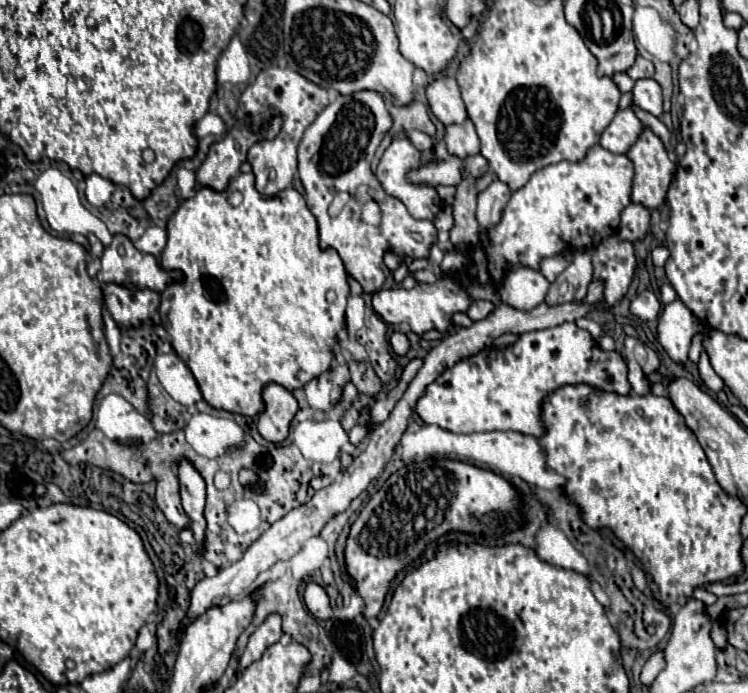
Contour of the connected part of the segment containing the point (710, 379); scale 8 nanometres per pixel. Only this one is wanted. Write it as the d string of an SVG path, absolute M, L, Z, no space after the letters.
M704 351L700 353L698 371L700 371L700 379L704 381L704 385L706 385L708 389L712 389L714 393L720 391L720 389L724 389L724 381L722 381L722 379L718 377L718 373L712 369L712 365L710 365L710 361L708 361L708 355L706 355Z

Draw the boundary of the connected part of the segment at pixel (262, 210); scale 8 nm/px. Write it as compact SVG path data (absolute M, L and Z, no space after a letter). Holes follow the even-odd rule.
M252 173L238 175L236 179L230 181L228 189L222 191L222 193L212 191L208 187L198 187L198 191L192 199L180 203L178 211L172 215L166 229L168 229L168 243L162 251L160 265L164 269L180 269L184 273L184 281L172 283L172 285L168 285L166 291L162 291L162 303L170 307L170 311L168 311L168 323L170 323L168 333L172 337L174 351L184 359L184 363L194 373L194 377L198 381L198 387L202 391L202 397L206 399L208 405L212 405L214 409L224 409L224 411L232 411L232 413L240 413L240 415L258 415L258 413L264 411L262 389L268 383L278 383L278 385L286 387L288 391L294 391L294 389L304 387L308 381L318 379L320 375L324 375L332 369L334 343L338 339L338 331L344 329L344 311L346 311L346 299L350 295L350 285L348 285L348 275L346 275L346 269L344 269L338 253L332 251L332 249L324 249L324 251L320 249L316 217L310 213L304 197L296 189L288 187L274 197L260 195L254 187L254 175ZM232 191L242 193L242 203L238 207L232 207L228 203L228 193L232 193Z

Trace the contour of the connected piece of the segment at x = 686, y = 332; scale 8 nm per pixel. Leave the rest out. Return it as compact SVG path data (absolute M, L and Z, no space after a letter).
M680 299L668 303L658 319L658 341L676 363L684 365L694 333L702 331L700 319L680 303Z

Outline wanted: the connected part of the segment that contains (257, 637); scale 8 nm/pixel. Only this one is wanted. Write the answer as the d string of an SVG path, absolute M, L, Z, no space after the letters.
M270 615L260 627L256 627L256 631L250 635L248 647L244 651L244 655L240 657L240 667L246 669L248 665L252 665L254 661L258 661L264 651L274 645L276 641L280 641L282 637L282 619L280 615Z

